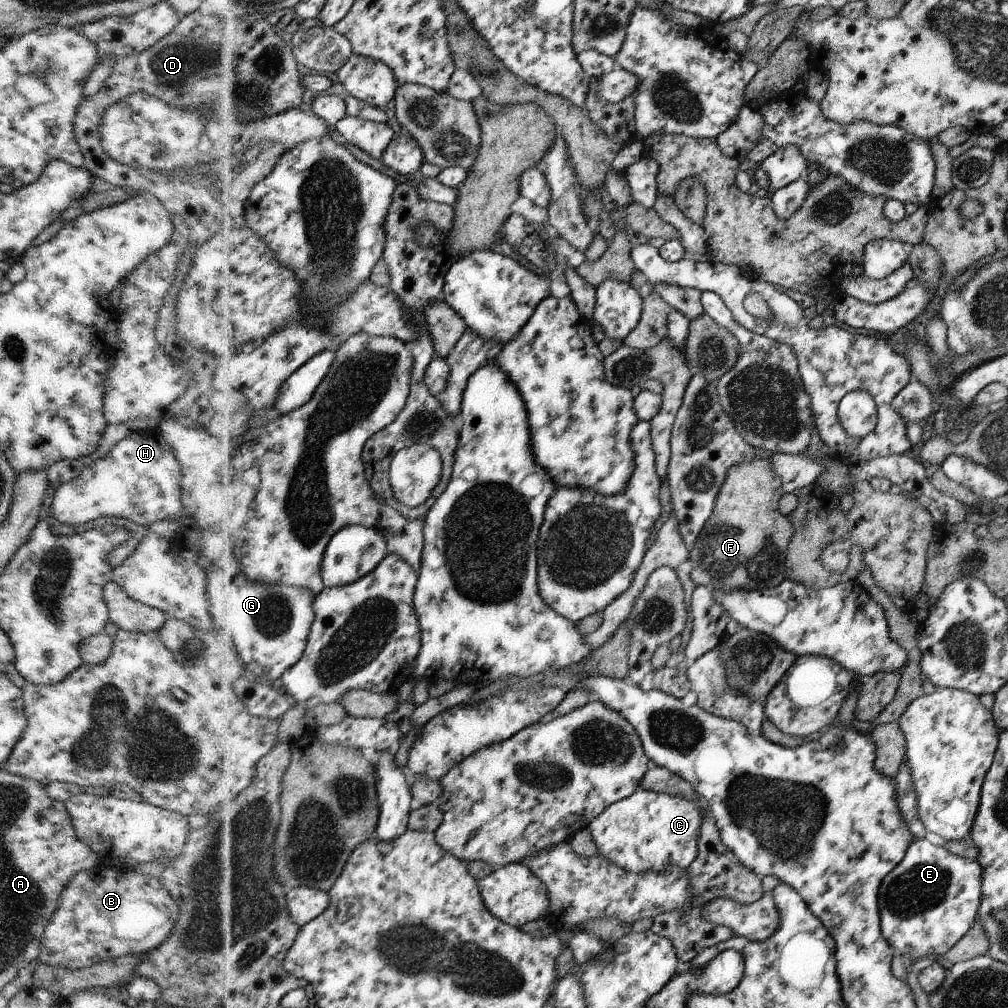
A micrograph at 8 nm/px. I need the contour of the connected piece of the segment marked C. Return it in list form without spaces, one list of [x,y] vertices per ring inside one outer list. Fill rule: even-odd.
[[[638,789],[589,824],[597,854],[631,873],[664,871],[669,863],[688,868],[699,855],[702,805],[666,793]]]

